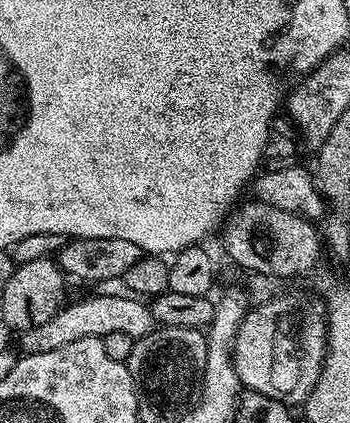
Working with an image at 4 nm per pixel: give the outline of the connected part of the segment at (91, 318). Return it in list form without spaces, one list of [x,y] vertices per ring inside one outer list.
[[[101,293],[98,297],[85,297],[82,301],[71,303],[69,301],[49,321],[31,327],[20,334],[20,352],[27,354],[59,351],[59,347],[67,347],[67,343],[75,343],[75,339],[102,338],[113,331],[121,331],[134,339],[146,337],[155,328],[152,308],[136,296],[124,296],[120,297],[117,293]]]

